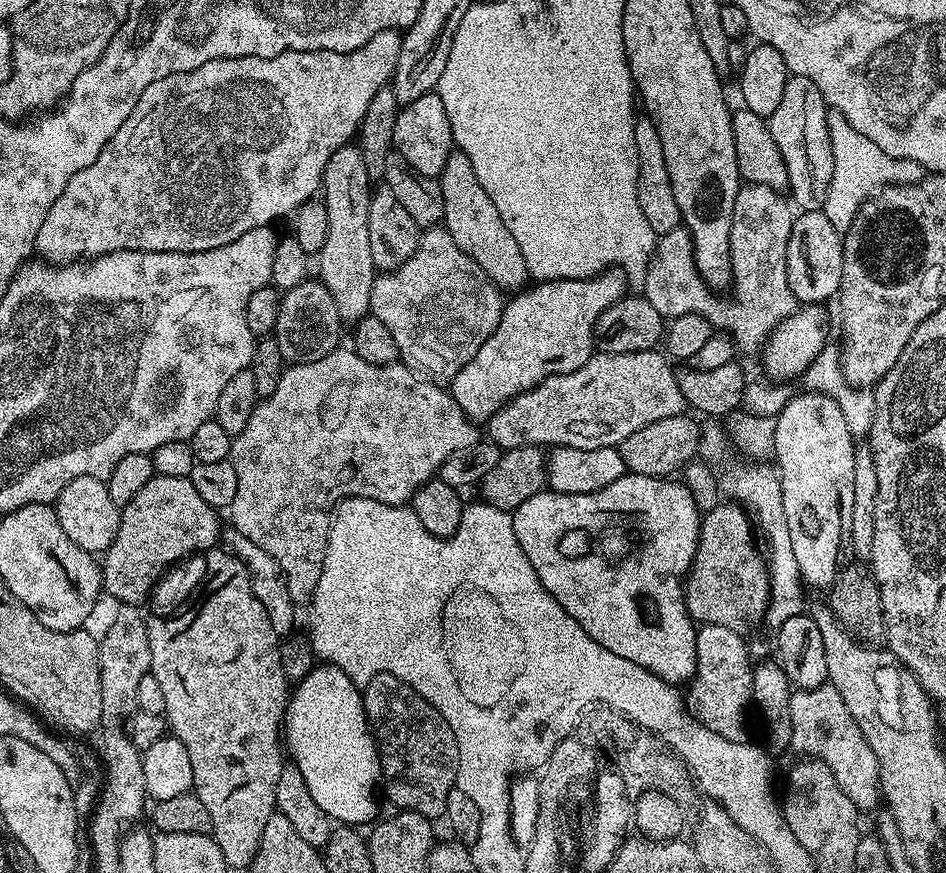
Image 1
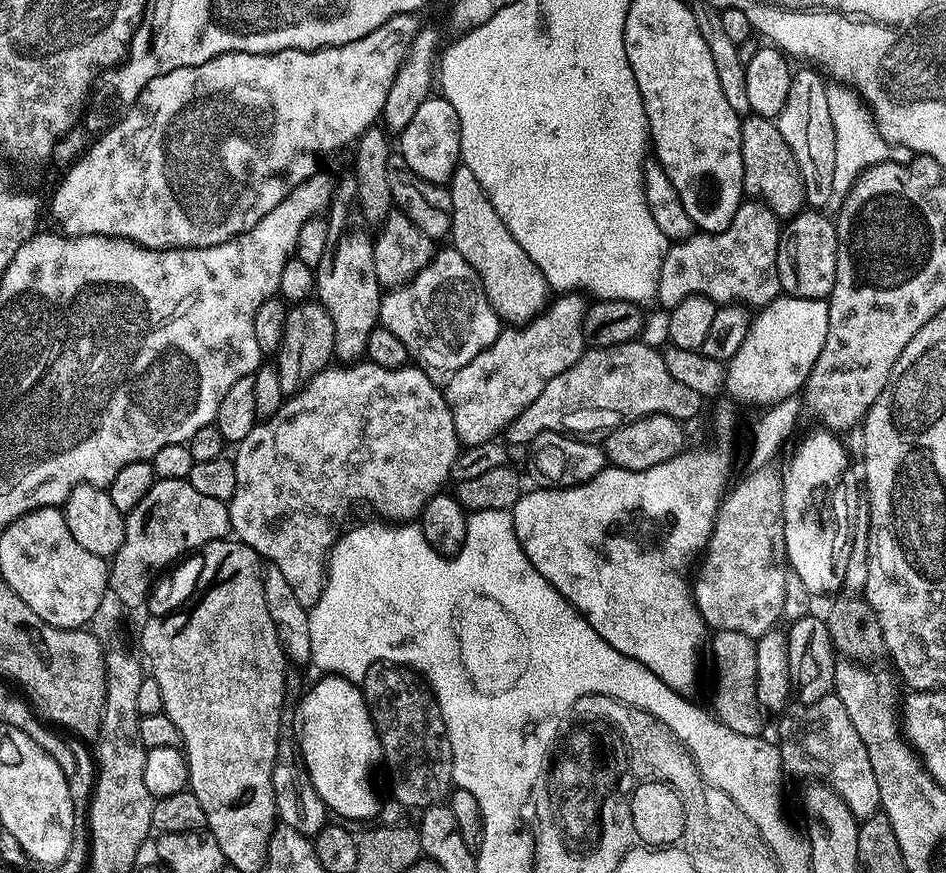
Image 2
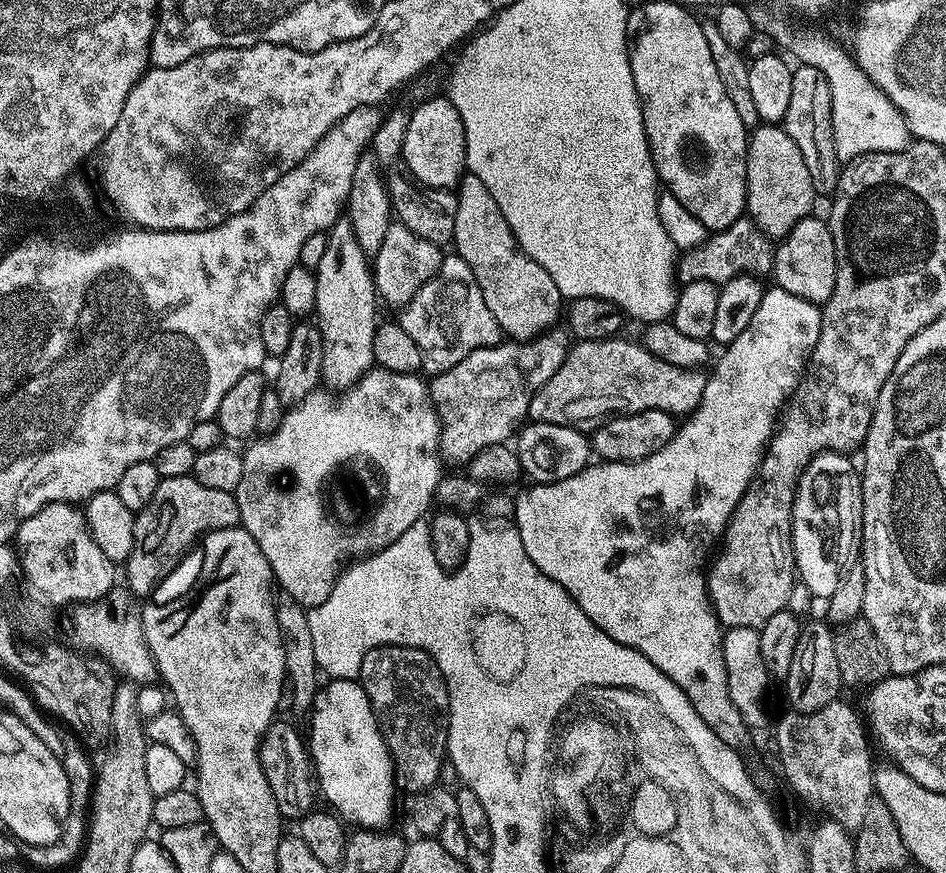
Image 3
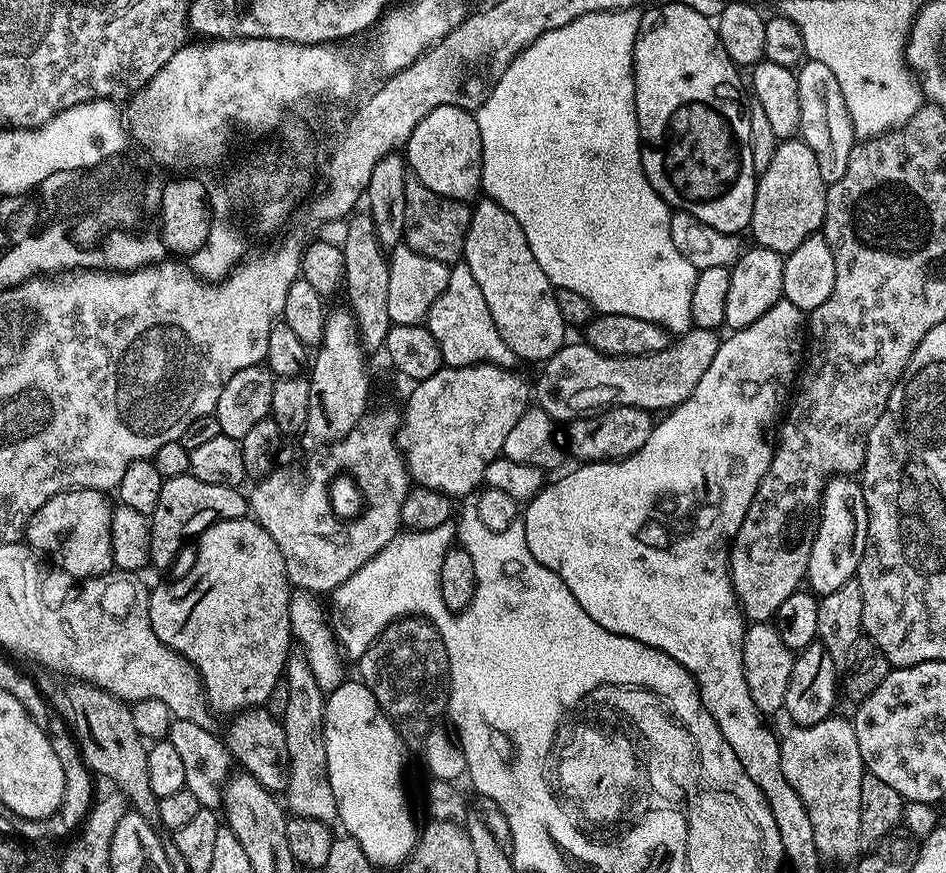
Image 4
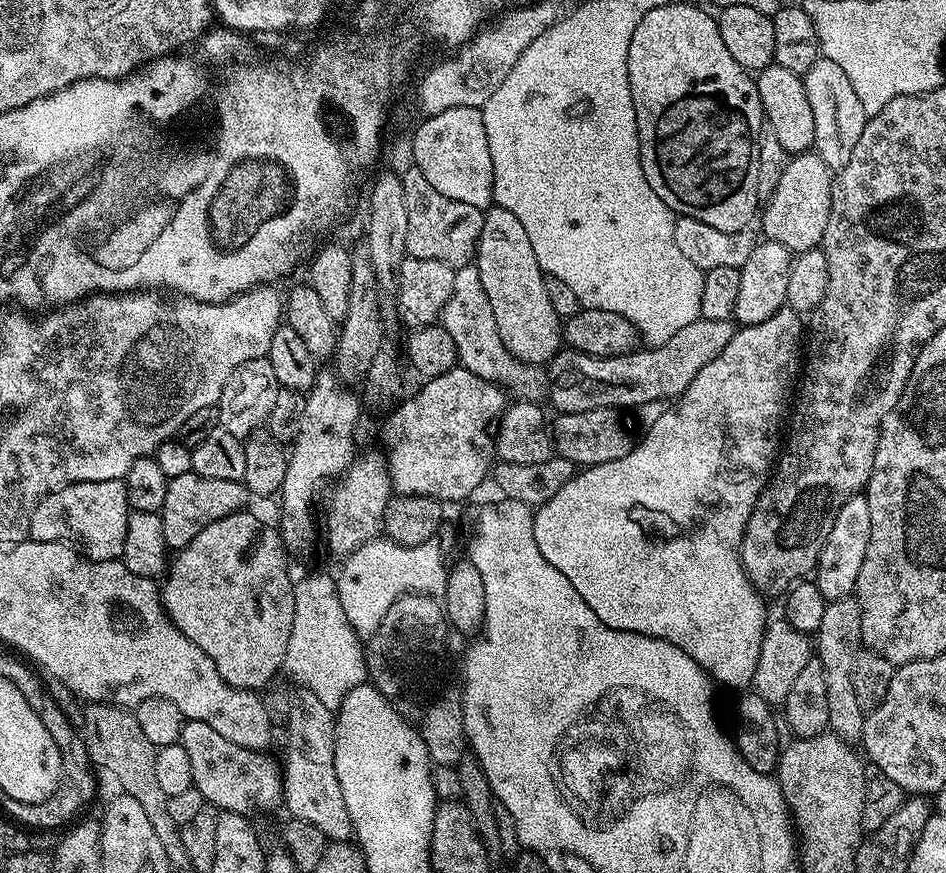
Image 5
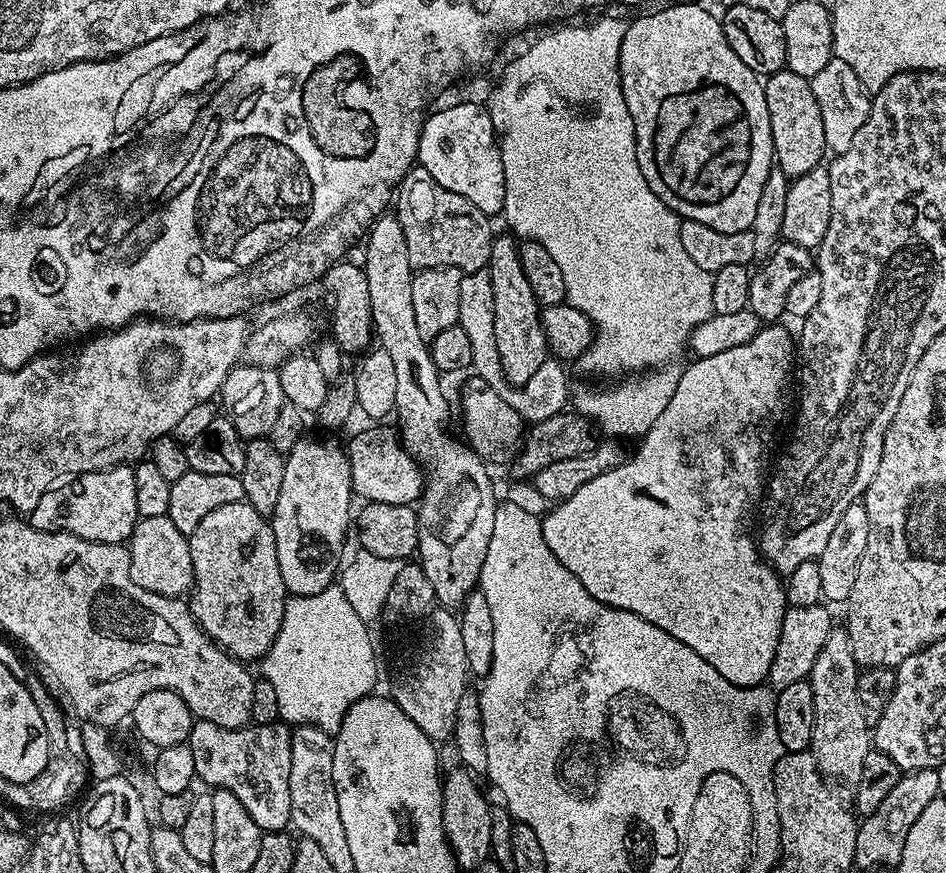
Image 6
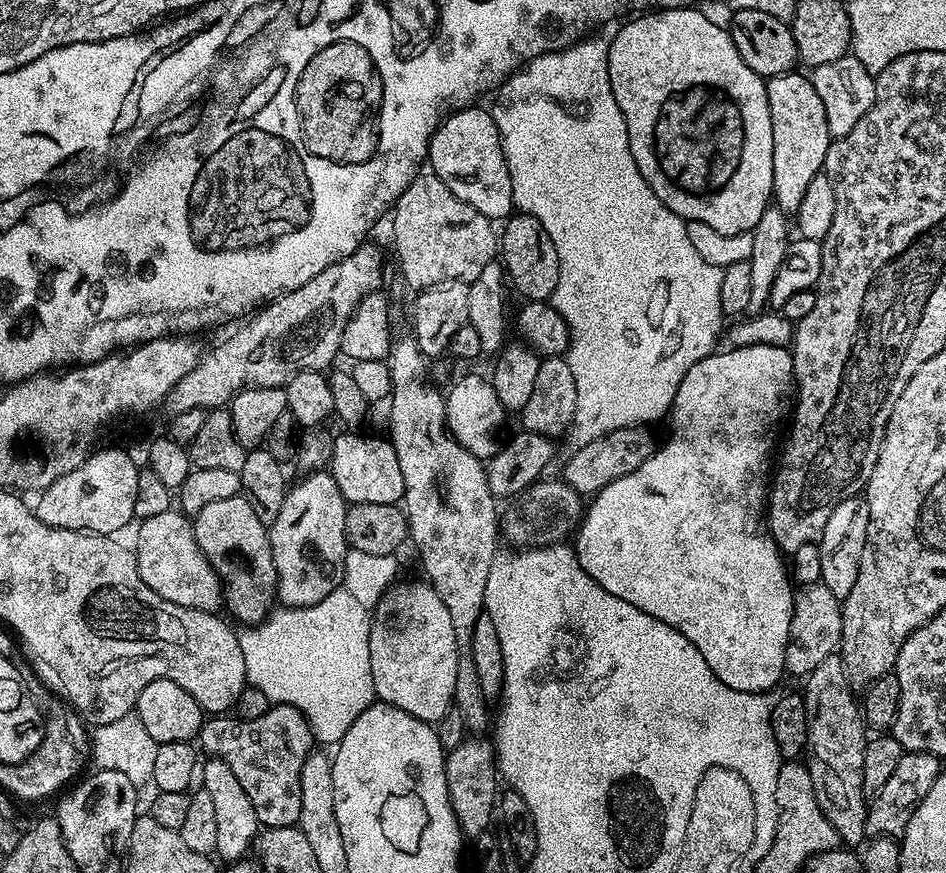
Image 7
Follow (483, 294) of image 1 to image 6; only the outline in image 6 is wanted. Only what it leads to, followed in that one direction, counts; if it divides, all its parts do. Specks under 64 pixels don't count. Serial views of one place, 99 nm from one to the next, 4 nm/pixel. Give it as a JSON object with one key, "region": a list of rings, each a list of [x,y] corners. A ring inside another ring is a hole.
{"region":[[[487,268],[461,275],[458,290],[458,323],[462,330],[466,330],[470,341],[471,371],[482,377],[502,398],[506,398],[506,402],[510,402],[510,406],[518,410],[521,420],[529,425],[546,422],[546,418],[554,418],[569,407],[568,376],[564,373],[563,363],[549,362],[538,366],[534,378],[519,386],[509,384],[508,379],[504,377],[502,362],[498,362],[498,346],[494,342],[494,282],[490,282]]]}

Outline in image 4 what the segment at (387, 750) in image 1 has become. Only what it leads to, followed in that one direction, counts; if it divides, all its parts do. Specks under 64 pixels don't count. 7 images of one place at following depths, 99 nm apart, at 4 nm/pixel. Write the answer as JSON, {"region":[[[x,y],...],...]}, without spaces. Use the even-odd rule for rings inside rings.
{"region":[[[404,618],[389,624],[360,656],[358,667],[359,679],[374,694],[405,745],[419,745],[439,721],[436,719],[448,712],[448,655],[430,622]]]}

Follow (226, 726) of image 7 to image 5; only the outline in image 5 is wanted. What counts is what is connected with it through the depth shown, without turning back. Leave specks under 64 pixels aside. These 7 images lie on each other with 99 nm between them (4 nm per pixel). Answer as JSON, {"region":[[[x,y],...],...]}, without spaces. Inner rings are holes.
{"region":[[[197,720],[184,721],[178,743],[190,758],[193,788],[199,790],[211,807],[225,812],[252,814],[255,808],[268,812],[275,804],[281,803],[284,791],[282,768],[268,757],[267,751],[251,752],[242,746],[234,746],[234,742],[222,738],[218,730]]]}

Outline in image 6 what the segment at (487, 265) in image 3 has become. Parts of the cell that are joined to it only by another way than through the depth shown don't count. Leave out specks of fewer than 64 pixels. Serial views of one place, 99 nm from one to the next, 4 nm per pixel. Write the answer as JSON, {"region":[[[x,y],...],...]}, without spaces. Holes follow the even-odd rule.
{"region":[[[507,235],[493,239],[487,269],[490,282],[494,282],[494,342],[498,346],[498,362],[502,362],[508,383],[519,386],[534,378],[538,366],[549,363],[550,353],[540,321],[542,305],[534,298],[534,290],[530,290],[520,261],[520,244],[515,235]]]}

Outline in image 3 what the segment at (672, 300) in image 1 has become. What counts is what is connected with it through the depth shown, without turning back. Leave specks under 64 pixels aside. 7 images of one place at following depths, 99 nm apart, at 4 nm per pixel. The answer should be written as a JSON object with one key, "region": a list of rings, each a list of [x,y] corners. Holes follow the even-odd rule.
{"region":[[[741,218],[720,232],[712,232],[702,246],[683,253],[678,260],[678,280],[681,285],[709,280],[719,286],[741,274],[771,273],[773,259],[773,241],[757,228],[752,219]]]}

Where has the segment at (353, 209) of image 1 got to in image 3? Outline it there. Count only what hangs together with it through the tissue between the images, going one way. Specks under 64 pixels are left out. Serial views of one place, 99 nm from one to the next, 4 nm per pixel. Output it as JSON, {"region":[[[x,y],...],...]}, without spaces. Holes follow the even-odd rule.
{"region":[[[346,218],[337,220],[336,224],[328,229],[326,250],[322,253],[322,262],[316,267],[316,310],[315,319],[318,321],[320,337],[322,338],[322,370],[320,379],[323,387],[352,388],[367,372],[371,372],[376,359],[374,358],[374,330],[378,323],[376,317],[376,282],[372,278],[369,259],[364,254],[351,230],[351,224]]]}

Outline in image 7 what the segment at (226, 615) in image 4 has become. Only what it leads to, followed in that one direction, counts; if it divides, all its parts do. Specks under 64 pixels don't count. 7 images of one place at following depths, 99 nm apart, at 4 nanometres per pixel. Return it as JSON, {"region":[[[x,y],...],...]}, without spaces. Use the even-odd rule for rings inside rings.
{"region":[[[241,494],[234,498],[221,498],[218,502],[209,502],[206,506],[202,506],[202,510],[192,520],[192,533],[198,542],[198,546],[202,550],[202,554],[206,554],[206,558],[212,563],[212,568],[220,575],[220,583],[222,585],[222,604],[228,612],[236,620],[248,620],[244,622],[259,622],[268,615],[274,604],[274,573],[272,570],[272,551],[270,550],[270,542],[268,541],[268,528],[261,523],[260,519],[254,514],[253,505],[248,501],[248,497]]]}

